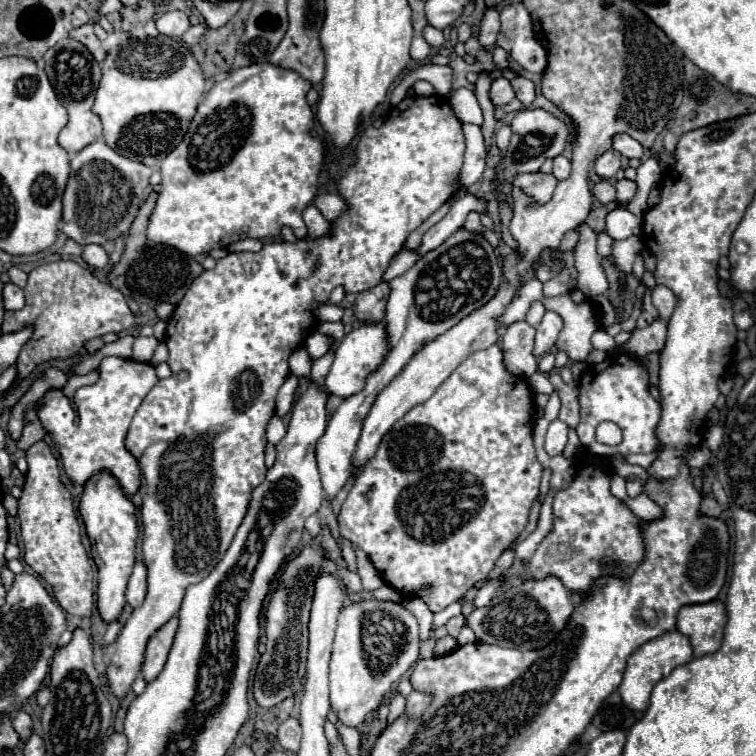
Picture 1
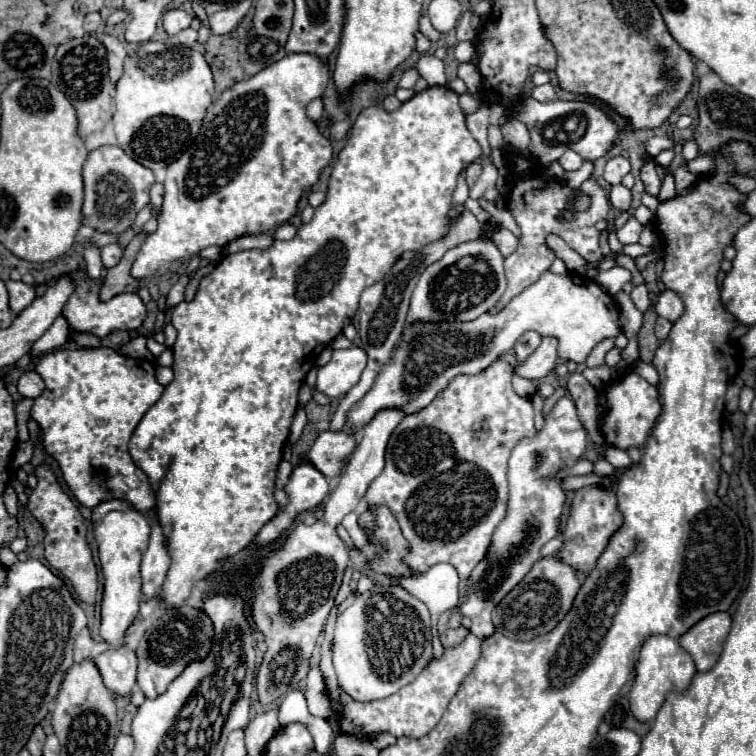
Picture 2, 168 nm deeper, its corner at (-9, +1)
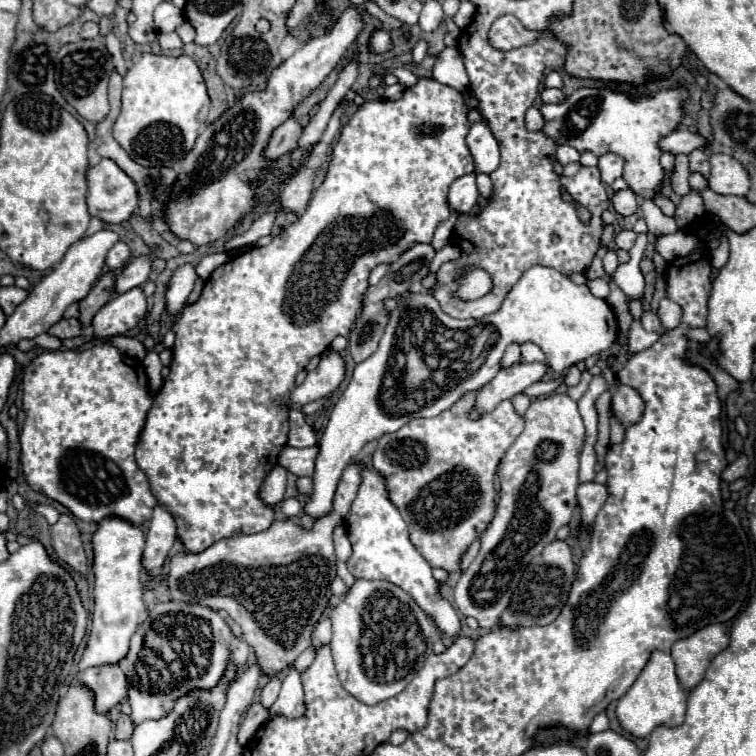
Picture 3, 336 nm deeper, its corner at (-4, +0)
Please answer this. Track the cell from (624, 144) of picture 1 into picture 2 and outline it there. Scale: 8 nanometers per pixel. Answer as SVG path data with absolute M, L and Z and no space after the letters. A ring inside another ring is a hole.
M655 136L649 142L645 142L645 150L651 152L651 156L657 156L663 150L675 148L675 140L671 136Z

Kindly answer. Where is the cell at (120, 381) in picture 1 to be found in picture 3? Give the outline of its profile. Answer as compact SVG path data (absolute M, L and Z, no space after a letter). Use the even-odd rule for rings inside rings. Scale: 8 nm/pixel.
M98 343L98 345L94 345L90 349L84 349L84 351L58 349L58 351L44 351L44 353L40 353L24 369L22 383L24 383L24 403L22 403L22 409L24 409L24 415L26 415L26 421L22 425L20 445L22 445L22 471L24 471L24 477L30 483L30 487L44 491L50 499L56 499L58 503L68 507L72 511L72 515L82 519L82 521L96 521L98 523L104 517L122 517L122 519L126 519L126 521L130 521L134 525L142 525L144 521L148 521L152 517L154 505L158 501L154 499L154 495L150 491L146 475L138 469L138 465L134 461L134 445L136 445L138 435L140 435L140 431L144 427L146 413L148 413L148 409L152 405L152 393L148 389L148 379L146 379L146 373L144 373L144 365L138 359L120 353L110 343Z

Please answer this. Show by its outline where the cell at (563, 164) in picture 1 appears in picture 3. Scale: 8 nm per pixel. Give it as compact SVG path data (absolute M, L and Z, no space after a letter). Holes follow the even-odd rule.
M562 145L556 151L556 159L560 165L568 165L568 163L576 163L580 159L580 153L570 145Z

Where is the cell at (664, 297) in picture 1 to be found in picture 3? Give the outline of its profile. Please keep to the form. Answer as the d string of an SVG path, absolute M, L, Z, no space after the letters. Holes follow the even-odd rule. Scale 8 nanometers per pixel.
M664 297L660 301L660 307L658 307L658 317L660 317L664 329L674 329L682 319L682 309L678 303Z

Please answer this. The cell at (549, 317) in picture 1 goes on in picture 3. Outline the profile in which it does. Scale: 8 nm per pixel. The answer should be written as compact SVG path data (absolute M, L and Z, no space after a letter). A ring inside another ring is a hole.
M518 361L518 365L512 365L510 369L500 369L498 375L480 389L476 407L472 411L472 419L480 417L486 411L492 411L500 401L510 399L512 395L524 391L528 385L542 381L542 377L548 371L548 363L524 363Z

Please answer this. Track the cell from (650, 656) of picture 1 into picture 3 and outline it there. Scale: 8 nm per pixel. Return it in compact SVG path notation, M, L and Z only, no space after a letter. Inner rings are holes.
M656 649L652 651L648 663L644 665L642 673L634 681L634 685L628 689L628 693L622 699L618 699L616 715L628 733L632 733L634 737L648 737L656 725L676 727L684 721L686 697L688 695L678 681L676 667L670 653L662 653Z

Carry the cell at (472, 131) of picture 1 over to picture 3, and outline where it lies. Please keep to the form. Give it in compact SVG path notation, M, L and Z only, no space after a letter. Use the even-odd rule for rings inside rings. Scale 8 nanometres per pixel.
M474 173L462 175L450 185L450 193L448 193L450 209L456 209L460 213L470 213L472 207L476 205L476 199L478 199L478 189L476 189Z

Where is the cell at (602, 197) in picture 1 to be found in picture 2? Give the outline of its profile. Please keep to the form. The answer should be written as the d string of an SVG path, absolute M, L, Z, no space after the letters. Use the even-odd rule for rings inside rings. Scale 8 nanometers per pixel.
M617 184L617 186L611 188L609 200L611 200L611 204L613 204L617 210L623 212L623 210L629 210L629 208L631 208L633 196L631 196L631 190L629 190L629 188L625 188L623 184Z

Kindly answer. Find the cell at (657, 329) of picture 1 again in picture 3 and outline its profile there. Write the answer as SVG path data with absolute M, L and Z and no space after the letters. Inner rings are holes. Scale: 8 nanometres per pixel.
M644 311L642 313L642 325L646 331L662 331L662 325L660 325L660 319L654 311Z

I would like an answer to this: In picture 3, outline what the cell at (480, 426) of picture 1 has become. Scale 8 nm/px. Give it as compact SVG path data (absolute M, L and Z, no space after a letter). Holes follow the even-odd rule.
M480 389L474 393L464 393L446 413L440 413L432 419L414 419L394 433L386 433L378 439L376 451L372 457L372 467L386 477L386 491L394 507L402 513L402 519L408 525L412 545L422 553L430 567L442 567L446 571L458 571L460 561L470 549L470 545L480 539L480 535L490 525L496 511L496 487L494 473L504 457L506 449L516 441L524 429L524 417L516 413L510 401L500 401L494 411L484 413L478 419L470 417L474 401Z

